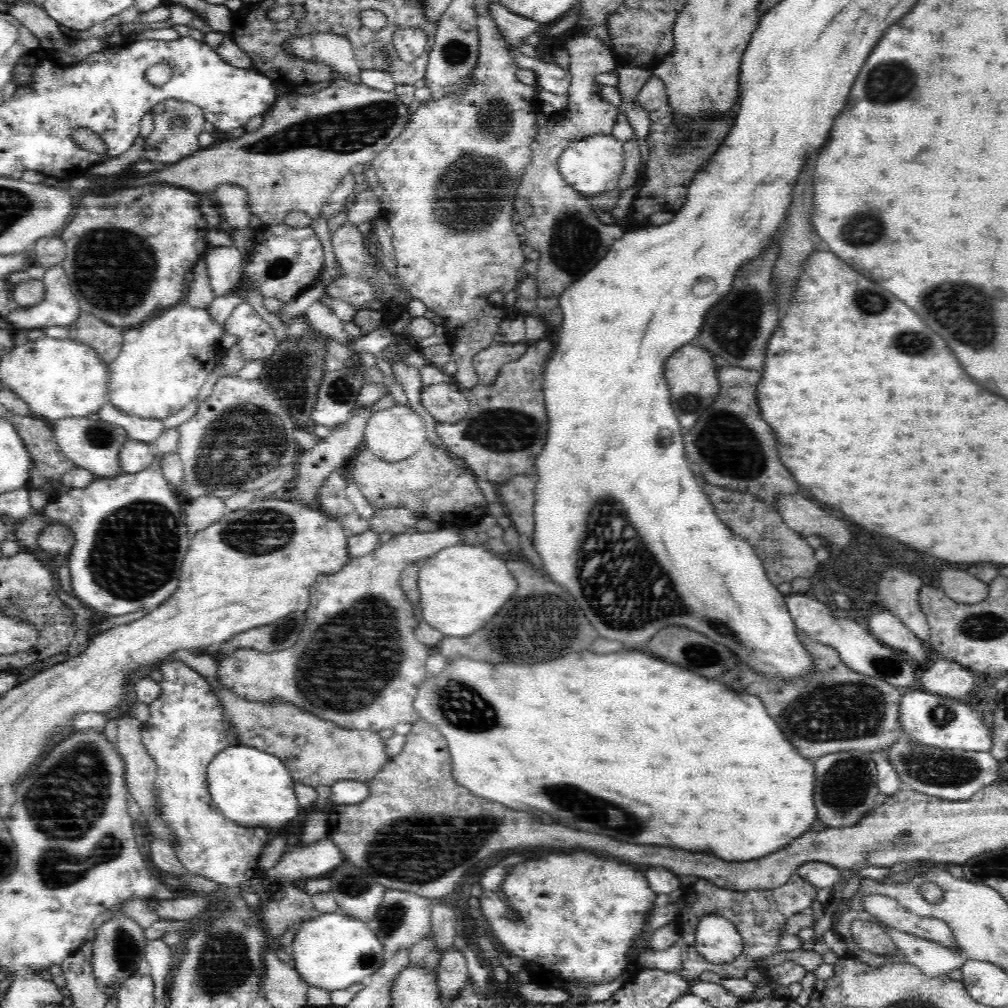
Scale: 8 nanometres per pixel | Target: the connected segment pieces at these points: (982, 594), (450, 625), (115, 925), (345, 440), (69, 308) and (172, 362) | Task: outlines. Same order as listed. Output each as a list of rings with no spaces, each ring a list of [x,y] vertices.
[[[946,568],[940,572],[939,588],[951,599],[961,603],[982,602],[989,592],[989,584],[964,570]]]
[[[464,542],[453,544],[428,557],[424,565],[419,567],[418,604],[422,608],[419,620],[440,630],[446,637],[472,634],[472,632],[480,630],[490,620],[490,616],[494,616],[504,604],[507,604],[512,594],[515,594],[516,588],[518,588],[518,581],[508,570],[507,560],[503,557],[488,551],[486,547],[468,545]]]
[[[121,911],[108,922],[102,923],[100,928],[95,929],[91,939],[93,941],[93,956],[90,960],[92,973],[102,987],[110,984],[118,987],[136,973],[140,960],[146,956],[145,948],[149,943],[144,936],[144,929]]]
[[[371,407],[356,408],[350,414],[348,422],[344,422],[336,430],[331,430],[330,434],[326,438],[321,439],[312,449],[304,451],[304,454],[300,452],[296,462],[299,470],[295,478],[298,478],[298,482],[293,480],[290,485],[296,486],[292,490],[294,498],[290,501],[303,502],[306,506],[318,503],[319,488],[324,484],[324,481],[332,471],[340,471],[347,461],[356,454],[356,448],[363,442],[362,436],[364,435],[366,424],[373,414],[374,412],[371,410]]]
[[[61,264],[46,269],[42,281],[45,284],[45,295],[38,304],[31,307],[18,307],[7,314],[6,319],[13,324],[16,330],[44,329],[47,326],[69,326],[81,313],[82,310],[79,308],[79,302],[71,291],[68,277],[64,273],[64,267]]]
[[[186,302],[174,306],[138,326],[125,328],[123,345],[118,356],[107,364],[109,368],[108,401],[122,413],[132,417],[156,418],[164,420],[185,410],[186,406],[198,396],[206,378],[226,354],[221,350],[220,338],[225,332],[225,324],[210,318],[206,308],[192,308]]]

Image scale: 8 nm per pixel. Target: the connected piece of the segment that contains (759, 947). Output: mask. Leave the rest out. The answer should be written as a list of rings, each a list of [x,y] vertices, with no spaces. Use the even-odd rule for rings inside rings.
[[[797,873],[783,886],[769,890],[746,890],[734,891],[724,890],[715,886],[712,882],[700,877],[696,884],[685,889],[685,908],[677,916],[675,926],[679,931],[682,962],[678,974],[691,983],[706,970],[718,974],[720,978],[744,978],[748,970],[758,969],[770,982],[777,986],[801,982],[807,971],[801,965],[788,961],[781,965],[761,968],[758,962],[764,958],[782,952],[779,948],[781,937],[786,933],[787,921],[796,914],[812,908],[814,898],[818,896],[818,889],[806,880],[803,880]],[[706,914],[722,915],[736,926],[742,936],[744,947],[743,952],[734,961],[726,964],[714,964],[708,962],[698,951],[696,951],[696,927],[700,919]]]

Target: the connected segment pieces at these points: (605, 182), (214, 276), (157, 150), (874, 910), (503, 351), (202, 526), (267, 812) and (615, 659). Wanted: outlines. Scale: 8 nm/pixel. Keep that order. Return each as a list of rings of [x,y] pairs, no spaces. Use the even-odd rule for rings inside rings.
[[[587,135],[574,140],[557,162],[564,180],[584,196],[596,196],[616,188],[625,167],[624,142],[614,135]]]
[[[219,246],[209,249],[204,256],[206,272],[215,296],[236,290],[242,285],[243,264],[240,250],[235,246]]]
[[[168,99],[158,103],[153,110],[154,129],[145,139],[144,159],[171,164],[202,149],[198,143],[198,136],[205,131],[205,114],[200,106],[186,101]]]
[[[868,894],[861,897],[861,903],[869,914],[893,930],[904,932],[911,937],[924,938],[952,950],[957,947],[952,929],[943,920],[915,915],[902,907],[892,897]]]
[[[526,342],[495,343],[477,355],[473,356],[472,363],[477,372],[478,383],[488,386],[496,380],[499,368],[507,362],[515,361],[525,354]]]
[[[204,496],[191,499],[184,511],[187,531],[192,536],[208,529],[208,526],[220,520],[228,512],[222,498]]]
[[[230,743],[216,754],[207,770],[209,793],[214,805],[230,820],[251,828],[282,828],[290,824],[300,812],[294,779],[286,763],[271,752],[240,743]]]
[[[632,650],[632,652],[612,652],[612,654],[594,654],[594,652],[590,652],[588,658],[586,658],[586,654],[572,652],[572,654],[566,654],[566,656],[550,660],[550,662],[538,662],[538,664],[528,664],[528,666],[526,664],[496,664],[494,666],[494,664],[488,664],[488,662],[470,660],[467,656],[466,658],[461,656],[458,660],[450,662],[446,666],[446,670],[443,670],[440,675],[432,676],[428,673],[425,679],[418,683],[417,695],[413,698],[413,709],[417,712],[418,718],[426,721],[434,729],[438,729],[447,740],[451,754],[452,774],[456,782],[465,786],[474,795],[501,803],[514,810],[527,811],[536,817],[541,814],[548,814],[548,816],[554,818],[554,824],[568,826],[568,828],[574,828],[574,830],[620,838],[620,842],[676,847],[676,849],[692,851],[692,853],[710,853],[718,856],[718,858],[722,858],[722,860],[726,860],[726,862],[732,862],[732,860],[747,861],[766,856],[772,850],[778,850],[780,846],[786,846],[793,839],[810,831],[812,823],[816,820],[816,808],[814,808],[814,800],[812,800],[812,794],[814,794],[814,766],[812,766],[812,761],[802,758],[800,754],[796,754],[796,750],[792,750],[792,744],[780,734],[776,722],[772,722],[772,718],[768,718],[768,711],[764,710],[764,708],[764,703],[759,698],[756,698],[756,696],[728,690],[724,684],[716,679],[708,680],[708,678],[702,678],[702,676],[693,674],[690,670],[685,670],[684,667],[679,667],[676,663],[668,664],[668,662],[656,660],[656,658],[652,658],[648,654],[642,654],[642,652],[636,652],[636,650]]]

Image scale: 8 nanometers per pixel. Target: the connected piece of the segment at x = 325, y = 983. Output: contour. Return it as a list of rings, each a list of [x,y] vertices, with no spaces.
[[[322,913],[301,923],[294,938],[294,966],[301,980],[324,990],[342,990],[367,981],[386,958],[384,947],[364,922],[340,914]]]

